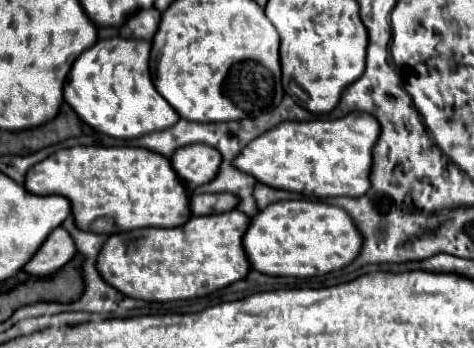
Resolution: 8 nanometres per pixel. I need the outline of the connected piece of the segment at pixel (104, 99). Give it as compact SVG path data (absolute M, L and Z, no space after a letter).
M123 37L99 39L73 63L65 81L65 101L95 131L115 139L135 139L177 123L177 111L153 89L149 73L149 41Z

